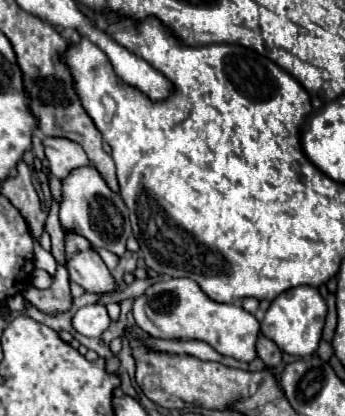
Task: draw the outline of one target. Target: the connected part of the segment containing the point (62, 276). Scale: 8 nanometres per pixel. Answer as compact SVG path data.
M57 266L53 284L47 290L39 290L35 286L25 288L23 296L35 304L37 308L41 308L47 314L55 314L55 312L65 312L71 306L71 294L69 294L69 274L65 266Z

